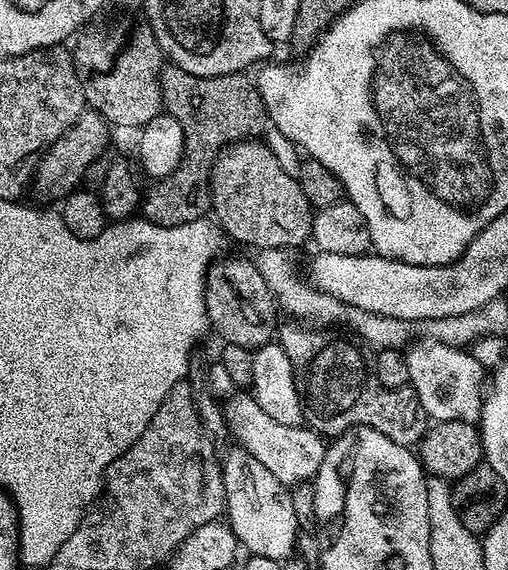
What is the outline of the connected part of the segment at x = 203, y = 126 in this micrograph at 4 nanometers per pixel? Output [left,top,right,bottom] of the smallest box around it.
[139,62,267,226]

